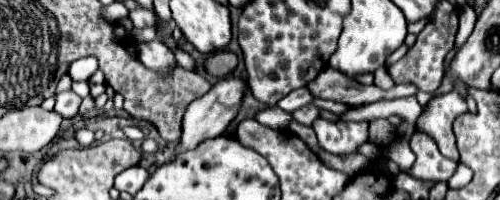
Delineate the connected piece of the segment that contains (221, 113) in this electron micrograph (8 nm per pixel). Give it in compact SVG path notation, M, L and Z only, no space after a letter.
M229 75L227 79L217 81L209 93L205 93L197 101L191 101L185 109L185 115L183 115L183 133L181 133L179 145L175 147L175 155L189 151L189 149L195 149L205 139L215 139L215 137L223 135L227 131L227 125L235 119L235 115L241 107L241 99L243 99L245 89L247 89L247 85L243 79Z

